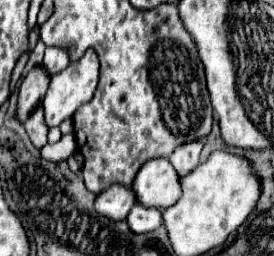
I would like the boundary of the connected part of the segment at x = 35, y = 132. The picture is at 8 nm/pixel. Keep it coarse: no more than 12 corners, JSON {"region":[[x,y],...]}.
{"region":[[38,106],[24,128],[36,148],[46,144],[48,126],[44,108]]}

